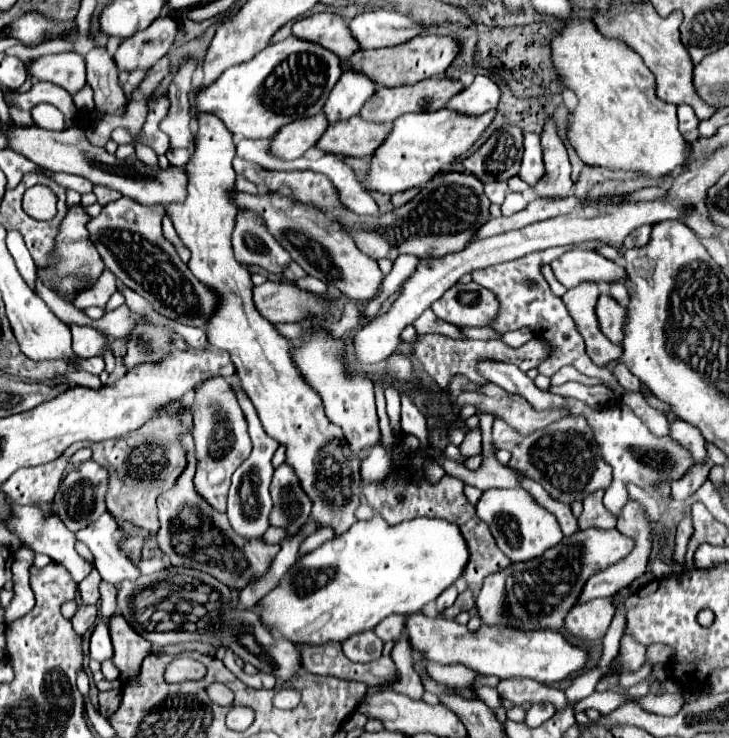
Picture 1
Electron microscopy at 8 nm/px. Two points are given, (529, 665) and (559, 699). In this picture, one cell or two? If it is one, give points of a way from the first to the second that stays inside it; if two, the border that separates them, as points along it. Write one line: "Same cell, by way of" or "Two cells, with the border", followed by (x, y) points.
Two cells, with the border (501, 679), (511, 679), (513, 677), (520, 676), (534, 679), (535, 681), (538, 681), (539, 683), (544, 683), (548, 686), (559, 686)

